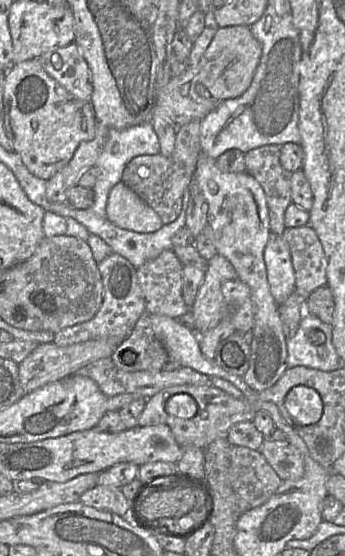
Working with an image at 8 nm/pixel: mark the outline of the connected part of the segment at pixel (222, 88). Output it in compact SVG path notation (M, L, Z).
M230 26L217 29L210 45L195 69L187 67L185 72L193 73L191 84L200 83L218 101L240 97L250 86L262 53L261 44L255 39L248 26Z

